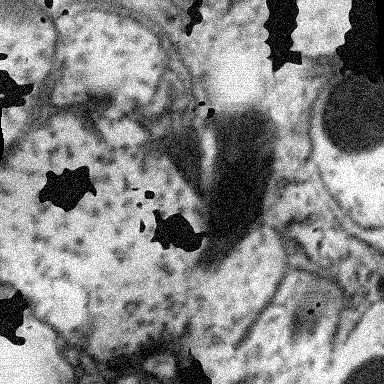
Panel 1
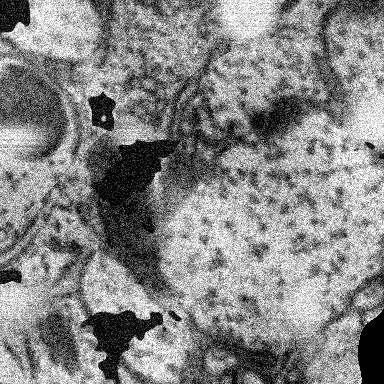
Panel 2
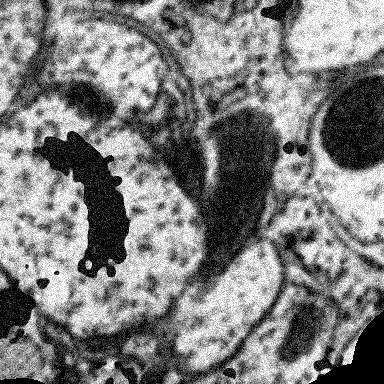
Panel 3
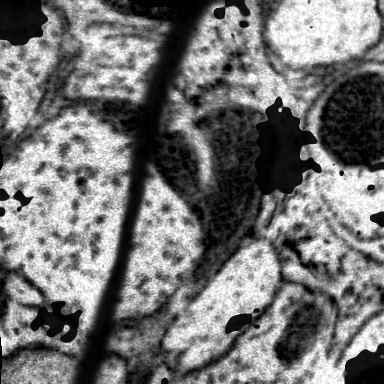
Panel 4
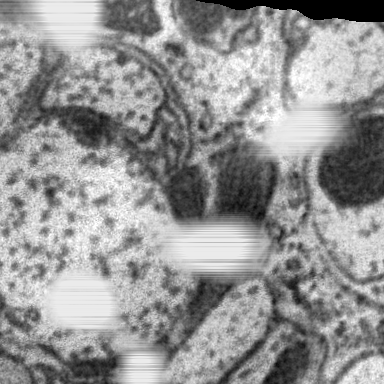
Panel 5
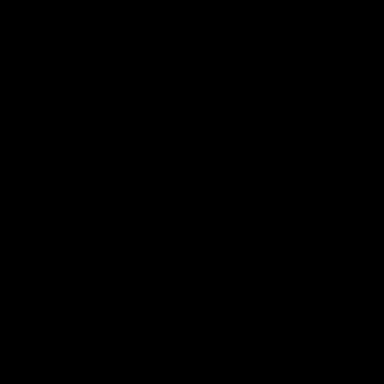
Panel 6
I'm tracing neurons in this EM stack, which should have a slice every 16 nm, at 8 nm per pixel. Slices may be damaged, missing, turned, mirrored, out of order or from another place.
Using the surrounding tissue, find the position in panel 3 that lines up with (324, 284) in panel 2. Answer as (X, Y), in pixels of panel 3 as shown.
(39, 267)

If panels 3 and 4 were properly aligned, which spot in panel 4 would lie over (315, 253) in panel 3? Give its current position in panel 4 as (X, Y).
(313, 250)

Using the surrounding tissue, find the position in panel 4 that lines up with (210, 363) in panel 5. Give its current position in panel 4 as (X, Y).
(214, 328)

